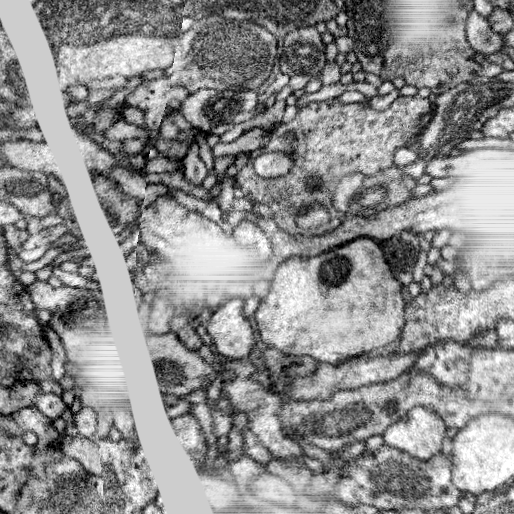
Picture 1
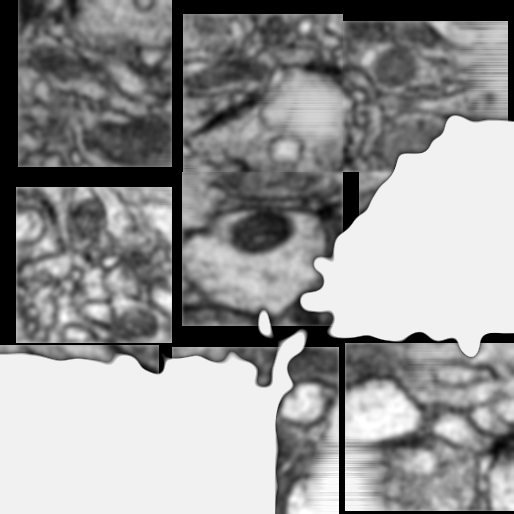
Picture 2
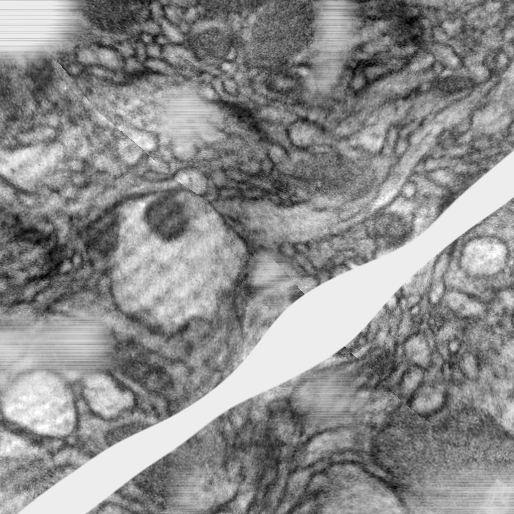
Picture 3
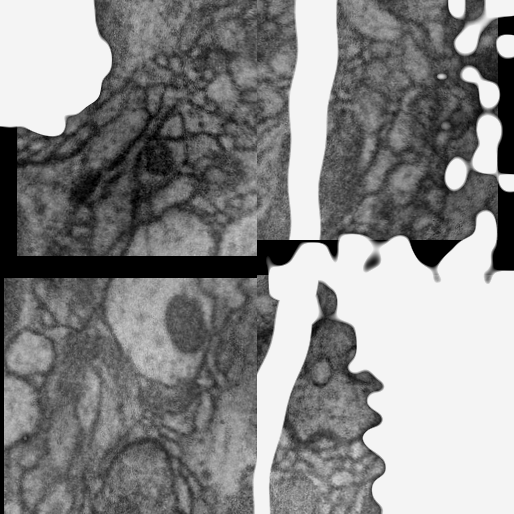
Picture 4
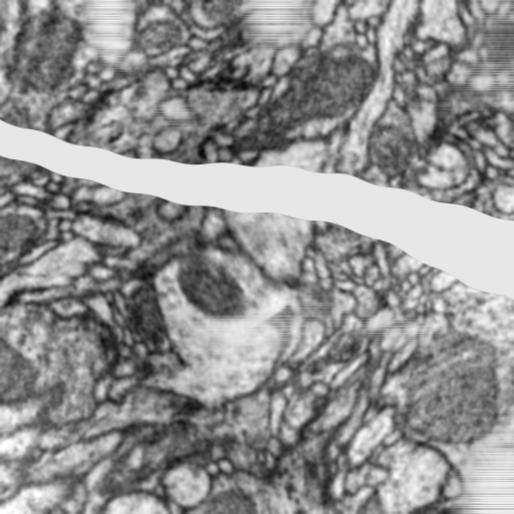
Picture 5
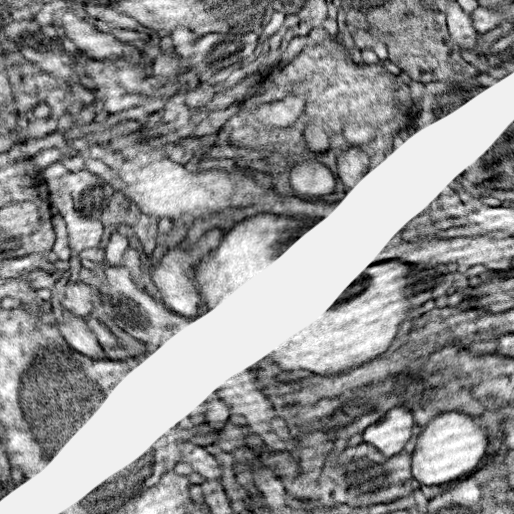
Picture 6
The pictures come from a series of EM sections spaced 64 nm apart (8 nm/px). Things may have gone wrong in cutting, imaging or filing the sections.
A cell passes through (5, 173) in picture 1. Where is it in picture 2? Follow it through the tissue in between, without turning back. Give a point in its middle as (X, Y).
(67, 71)

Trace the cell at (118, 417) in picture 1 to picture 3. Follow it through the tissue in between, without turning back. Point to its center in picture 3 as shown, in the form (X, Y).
(410, 381)

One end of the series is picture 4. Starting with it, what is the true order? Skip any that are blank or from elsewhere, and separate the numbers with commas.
4, 2, 5, 3, 6, 1

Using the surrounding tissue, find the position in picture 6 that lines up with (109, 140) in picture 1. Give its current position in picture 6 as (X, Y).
(102, 23)

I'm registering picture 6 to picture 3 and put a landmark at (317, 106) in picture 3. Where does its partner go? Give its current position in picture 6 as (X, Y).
(191, 71)

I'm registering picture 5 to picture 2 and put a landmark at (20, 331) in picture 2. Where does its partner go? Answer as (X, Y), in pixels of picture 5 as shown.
(438, 308)

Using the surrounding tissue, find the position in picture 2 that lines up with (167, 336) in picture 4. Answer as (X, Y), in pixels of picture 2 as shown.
(277, 248)

